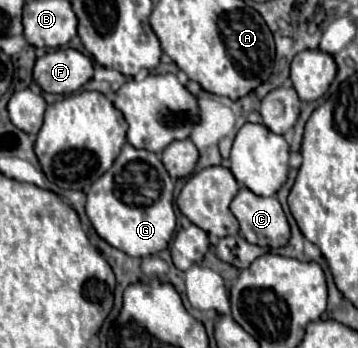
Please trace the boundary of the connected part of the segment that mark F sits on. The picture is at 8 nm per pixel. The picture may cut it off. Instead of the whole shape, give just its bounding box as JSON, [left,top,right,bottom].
[34,49,94,93]

